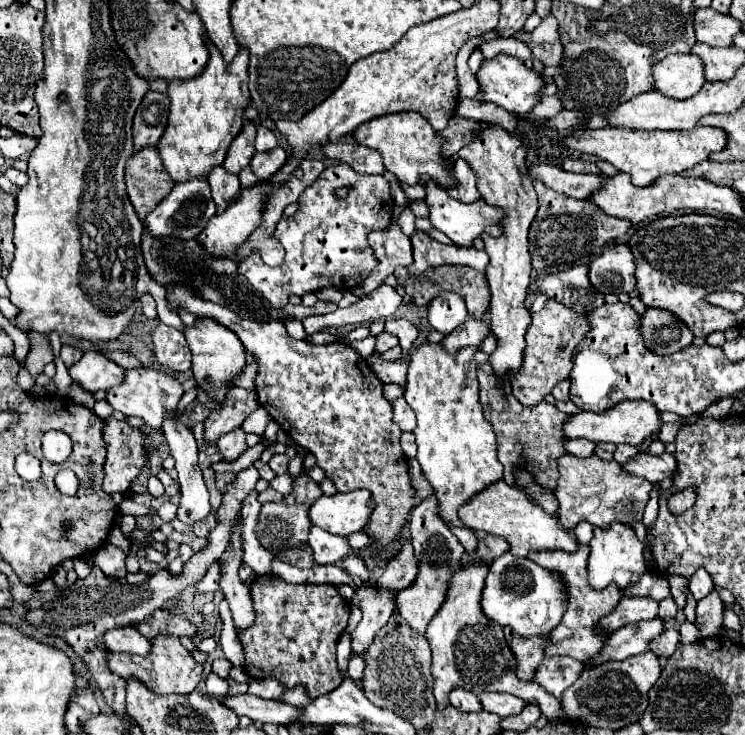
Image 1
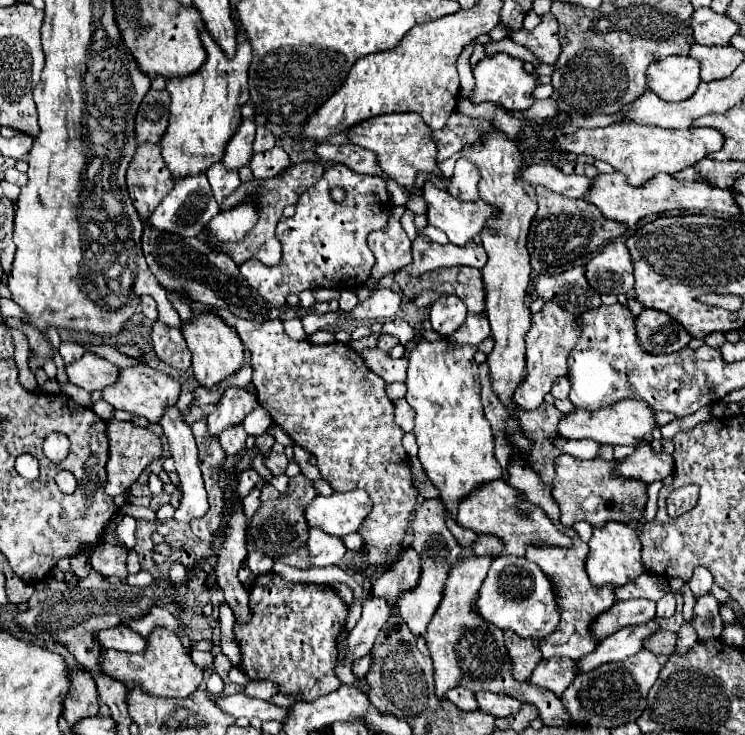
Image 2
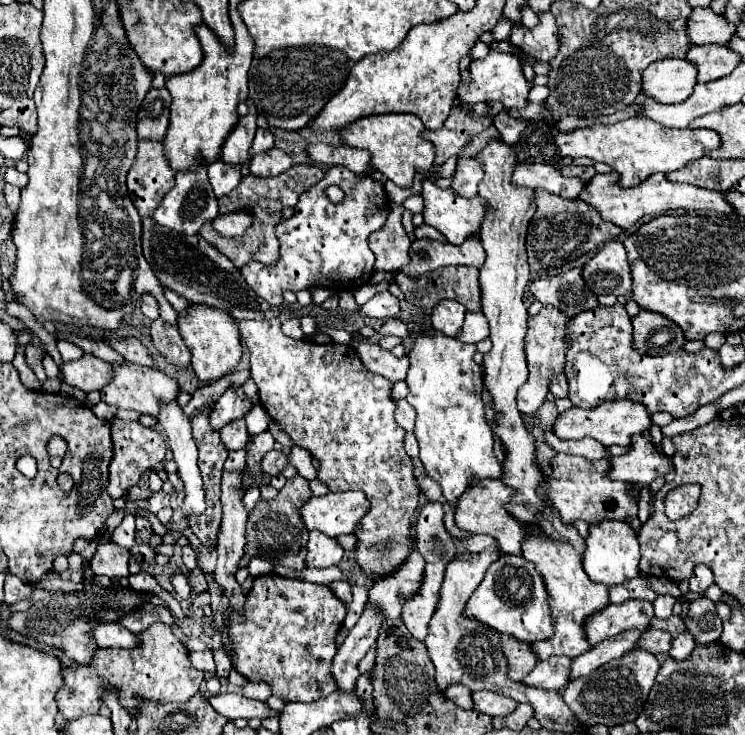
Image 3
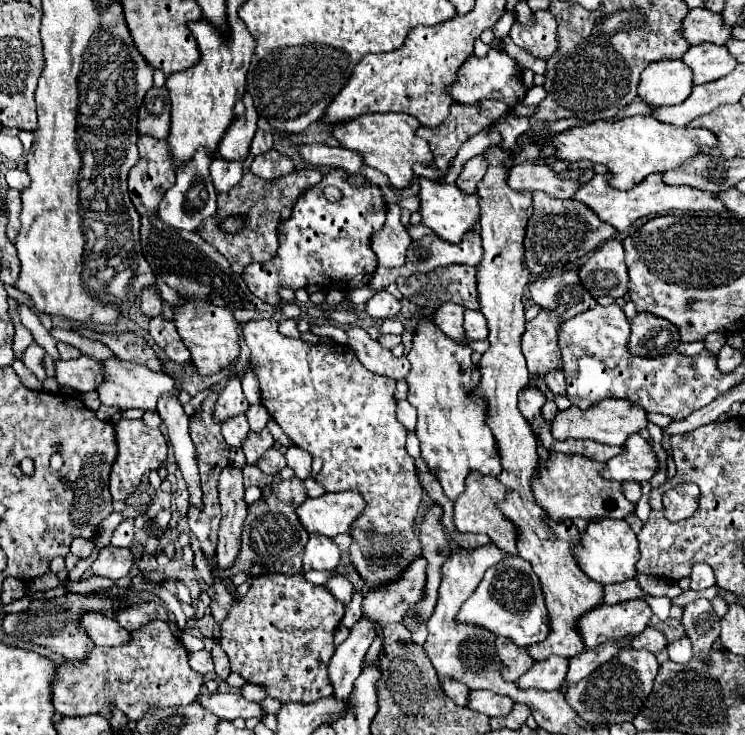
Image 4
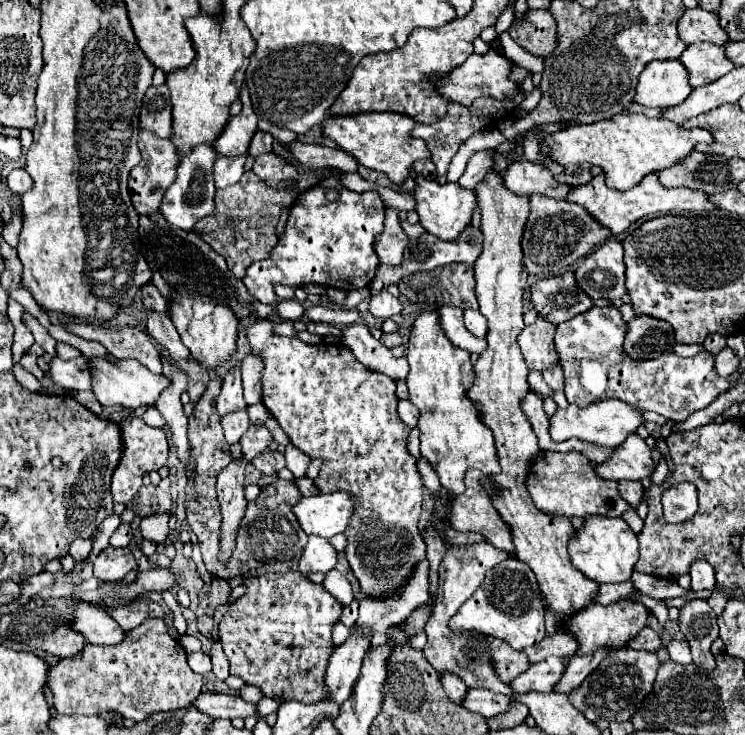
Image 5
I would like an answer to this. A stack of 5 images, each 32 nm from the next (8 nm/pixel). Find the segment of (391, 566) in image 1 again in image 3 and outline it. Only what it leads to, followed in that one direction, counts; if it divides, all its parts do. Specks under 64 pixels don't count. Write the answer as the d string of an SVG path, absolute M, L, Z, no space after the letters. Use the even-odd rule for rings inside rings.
M412 552L408 560L386 578L380 578L368 590L366 604L380 610L384 620L398 620L402 614L402 604L406 598L416 596L420 582L424 578L424 558L418 552Z

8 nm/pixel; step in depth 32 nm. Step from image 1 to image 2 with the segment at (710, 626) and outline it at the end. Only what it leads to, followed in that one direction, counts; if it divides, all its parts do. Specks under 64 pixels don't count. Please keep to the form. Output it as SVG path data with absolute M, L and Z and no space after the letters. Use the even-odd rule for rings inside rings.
M710 594L696 600L694 618L692 618L690 624L696 630L700 642L706 642L706 640L712 640L712 638L720 636L720 632L724 628L724 622L720 618L718 606L720 606L720 602Z

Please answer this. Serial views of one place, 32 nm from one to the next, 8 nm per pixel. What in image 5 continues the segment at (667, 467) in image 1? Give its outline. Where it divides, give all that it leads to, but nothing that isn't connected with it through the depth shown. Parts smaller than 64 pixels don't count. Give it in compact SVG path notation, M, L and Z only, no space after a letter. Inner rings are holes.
M628 434L630 440L624 446L618 446L608 460L596 466L596 474L606 480L642 480L654 472L652 450L638 434Z

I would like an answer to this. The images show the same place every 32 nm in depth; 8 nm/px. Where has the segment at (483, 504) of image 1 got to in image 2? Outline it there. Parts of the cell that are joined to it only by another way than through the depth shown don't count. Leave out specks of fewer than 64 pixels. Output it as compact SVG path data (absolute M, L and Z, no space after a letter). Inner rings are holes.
M502 478L484 482L484 486L478 486L472 496L464 496L464 502L458 506L456 522L462 528L468 528L476 534L492 534L502 540L504 552L514 556L524 556L526 544L552 544L552 546L572 546L572 540L564 536L556 526L548 520L548 516L542 510L536 510L534 504L522 502L518 498L518 490L508 486Z

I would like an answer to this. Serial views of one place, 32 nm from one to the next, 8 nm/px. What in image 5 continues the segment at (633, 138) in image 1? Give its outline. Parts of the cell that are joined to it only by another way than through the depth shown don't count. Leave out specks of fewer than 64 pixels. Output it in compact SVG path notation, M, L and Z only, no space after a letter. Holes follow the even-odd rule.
M616 114L608 120L598 120L584 126L574 124L558 130L546 136L544 144L550 148L550 158L564 168L584 162L600 166L608 186L616 190L628 190L630 186L636 186L646 174L670 168L678 160L686 158L696 144L712 144L712 134L704 128L686 130L664 118L654 120L644 114Z

